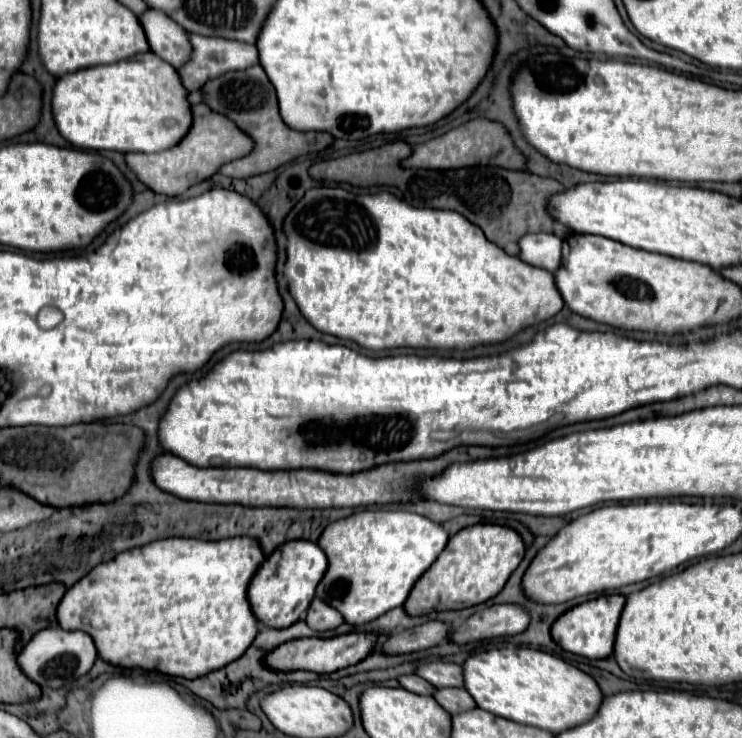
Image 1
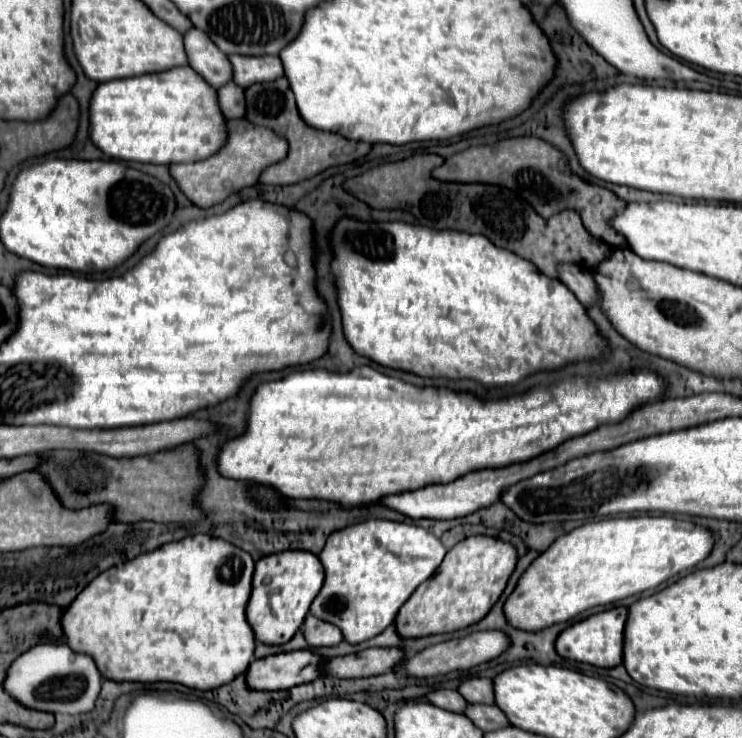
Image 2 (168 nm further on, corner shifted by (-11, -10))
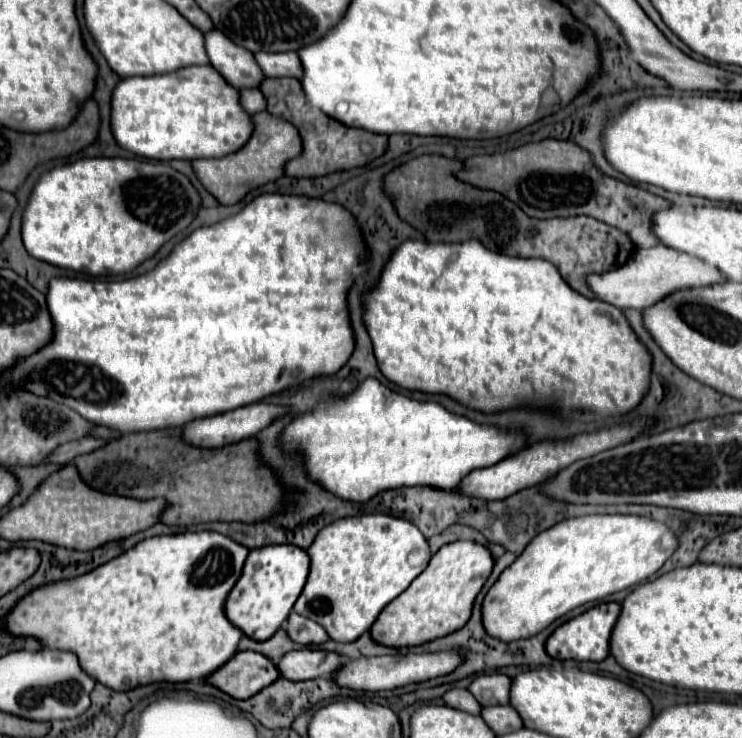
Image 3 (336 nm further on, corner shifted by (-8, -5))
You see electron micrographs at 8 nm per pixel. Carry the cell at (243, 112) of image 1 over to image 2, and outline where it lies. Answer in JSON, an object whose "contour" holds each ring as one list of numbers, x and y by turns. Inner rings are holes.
{"contour":[[279,77,275,81,269,83,257,83,251,85,249,89,245,89,245,97,247,97,247,115,245,119,249,119,255,125,263,125,273,129,277,135,287,137,289,141,289,155,287,159,283,159,283,163,271,165,263,171,261,175,261,183,267,185,293,185,293,183,301,183,307,177,315,177,317,173,335,167,335,165,345,165,351,163,363,155,367,155,371,151,371,145,365,143,357,143,351,139,345,139,339,133,331,133,331,131,321,131,321,129,313,129,309,127,295,105,295,97,291,93,289,81,287,77]]}

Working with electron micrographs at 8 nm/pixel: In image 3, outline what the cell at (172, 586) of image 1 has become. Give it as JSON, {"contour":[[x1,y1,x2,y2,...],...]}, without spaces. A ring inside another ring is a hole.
{"contour":[[182,532,182,534,172,534,172,536,154,536,154,538,146,538,142,542,138,542,134,548,130,548,128,552,120,554,118,558,114,558,112,562,98,566,96,570,78,576,74,580,62,580,62,582,54,582,42,588,32,590,24,600,18,602,18,606,4,618,6,620,6,628,16,634,16,636,34,636,38,638,46,648,60,648,60,650,70,650,78,656,80,666,98,682,102,682,104,686,112,688,112,690,132,690,140,684,150,684,150,682,190,682,190,680,206,680,208,674,214,674,220,666,224,666,224,662,228,662,228,658,232,658,238,652,238,644,242,640,242,630,236,628,224,612,226,606,226,598,228,592,232,590,232,586,238,582,244,562,248,558,248,548,240,546,238,542,234,542,232,538,218,534,218,532]]}

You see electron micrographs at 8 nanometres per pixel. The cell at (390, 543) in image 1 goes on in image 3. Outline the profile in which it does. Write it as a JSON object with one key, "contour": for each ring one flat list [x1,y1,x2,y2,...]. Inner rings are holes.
{"contour":[[362,514,340,518,324,526,306,552,310,556,310,574,294,610,322,624,328,636,336,642,354,642,364,632,368,632,384,606,400,596,410,586,410,582,424,572,432,558,428,540,410,520,392,518,388,514]]}

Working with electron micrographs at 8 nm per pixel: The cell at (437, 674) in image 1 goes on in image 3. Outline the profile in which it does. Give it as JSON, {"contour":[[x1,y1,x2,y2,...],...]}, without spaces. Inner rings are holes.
{"contour":[[482,674,472,680,468,690,482,706,494,704,508,704,510,692,510,678,504,674]]}

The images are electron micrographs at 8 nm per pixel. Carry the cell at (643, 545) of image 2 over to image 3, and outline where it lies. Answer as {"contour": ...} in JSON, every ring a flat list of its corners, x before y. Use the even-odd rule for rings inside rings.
{"contour":[[614,514,614,516,580,516,562,520,556,526,540,532,526,550,510,564,498,578,498,582,488,590,482,602,484,628,494,638,504,642,530,638,550,626,554,620,564,616,566,612,594,600,602,600,614,592,636,586,650,576,654,576,664,562,670,558,672,550,676,550,676,534,668,530,664,522,656,522,644,516,630,514]]}

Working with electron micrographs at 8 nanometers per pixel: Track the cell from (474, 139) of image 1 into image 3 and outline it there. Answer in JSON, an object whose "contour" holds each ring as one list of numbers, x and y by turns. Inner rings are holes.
{"contour":[[546,138,494,156,470,156,464,162,464,168,456,172,456,178,474,184,476,188,504,194,532,218,592,216,628,234,638,248,658,246,650,232,650,216,668,206,666,200,648,190,604,176,594,166,590,154,570,140]]}

